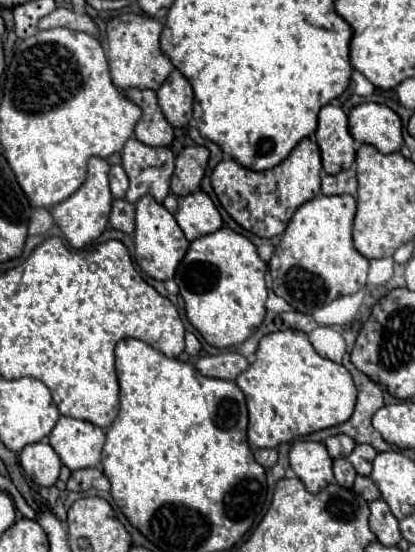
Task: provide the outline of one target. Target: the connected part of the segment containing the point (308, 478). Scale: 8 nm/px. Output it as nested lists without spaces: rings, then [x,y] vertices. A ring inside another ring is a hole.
[[[295,441],[289,451],[289,463],[309,493],[319,493],[323,487],[335,481],[331,469],[333,459],[321,443]]]

